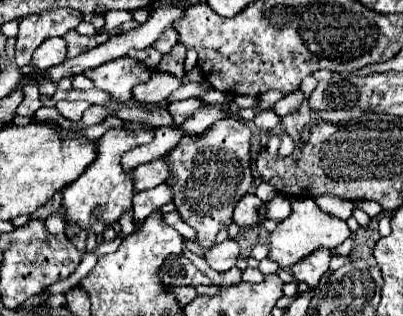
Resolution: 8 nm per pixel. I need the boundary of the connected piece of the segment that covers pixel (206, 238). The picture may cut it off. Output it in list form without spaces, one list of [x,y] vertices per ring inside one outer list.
[[[224,117],[200,135],[184,135],[170,151],[172,177],[168,183],[174,191],[174,203],[180,217],[198,231],[200,247],[210,247],[222,225],[228,225],[236,199],[252,187],[250,173],[250,129],[234,119]]]

